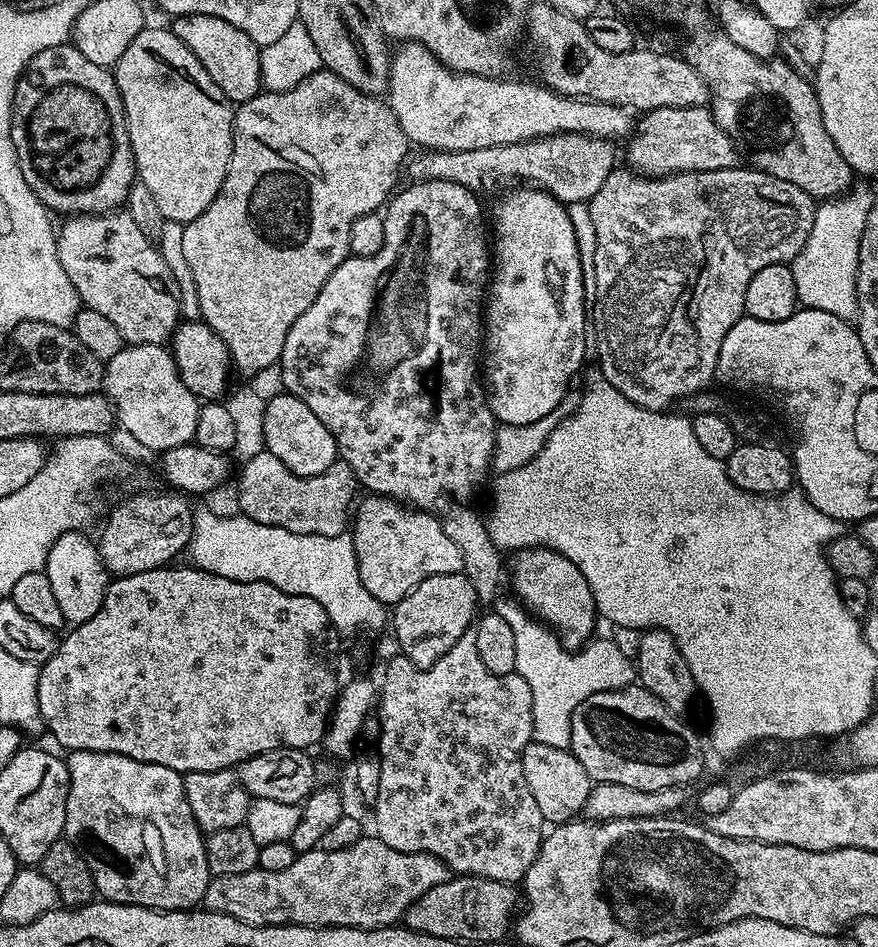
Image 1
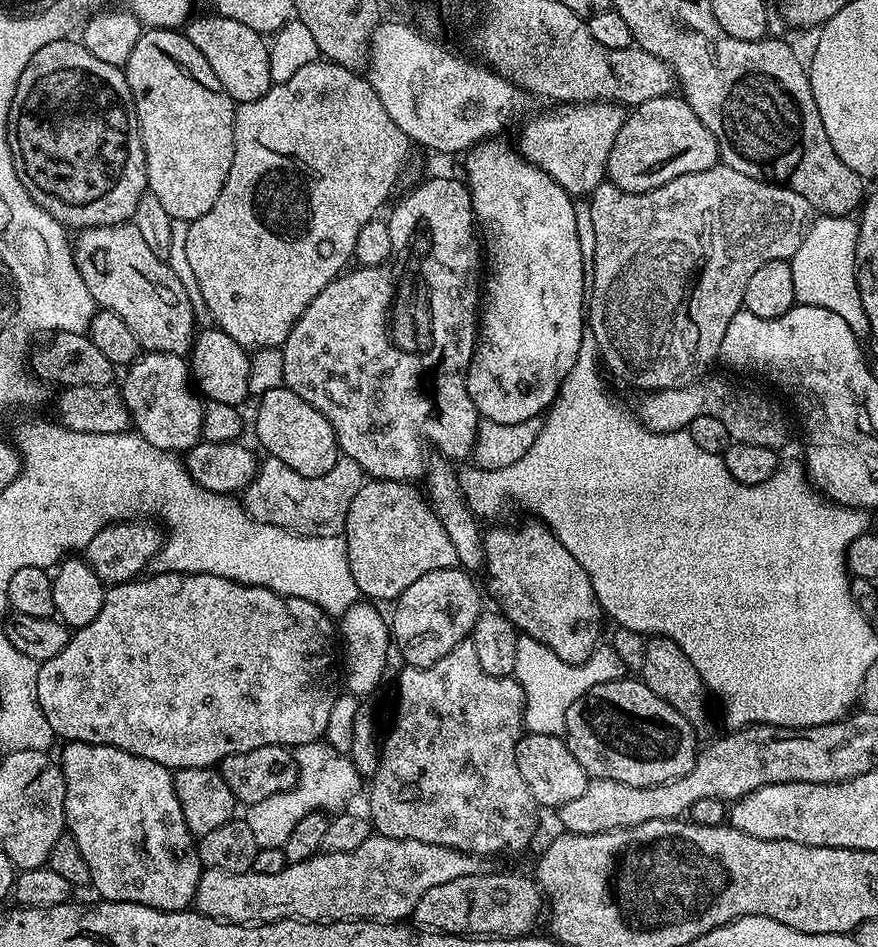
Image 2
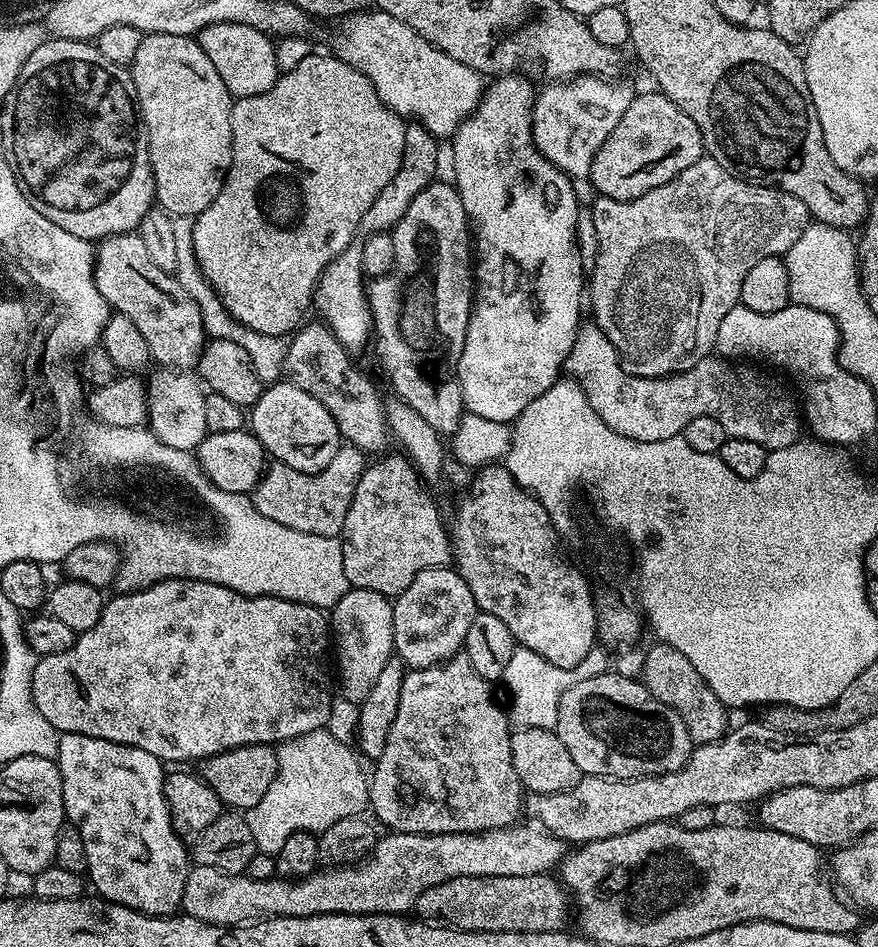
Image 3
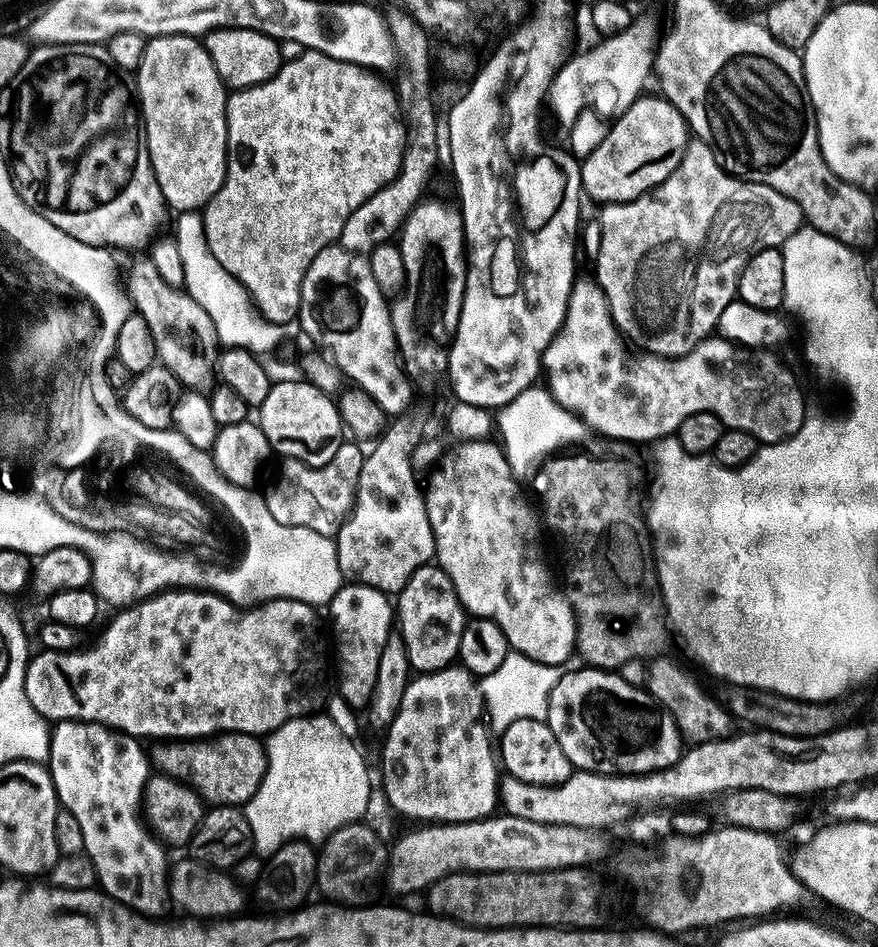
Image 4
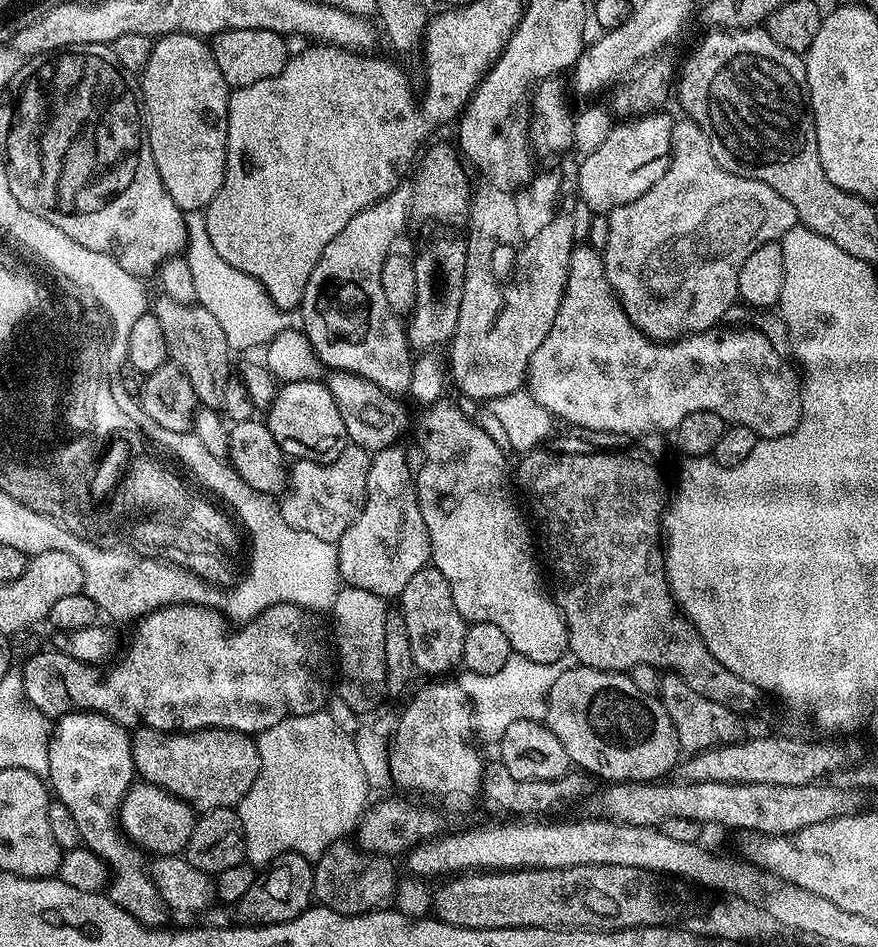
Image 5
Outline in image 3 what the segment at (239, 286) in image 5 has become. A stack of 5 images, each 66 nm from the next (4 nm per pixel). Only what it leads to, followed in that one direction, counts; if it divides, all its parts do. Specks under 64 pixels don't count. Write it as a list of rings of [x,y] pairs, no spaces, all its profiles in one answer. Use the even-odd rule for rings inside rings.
[[[180,218],[176,220],[174,239],[178,246],[178,266],[174,275],[186,290],[186,294],[190,294],[190,298],[194,298],[194,302],[198,302],[198,310],[202,310],[205,333],[212,338],[232,339],[239,346],[245,347],[252,359],[253,368],[259,380],[263,382],[279,381],[282,376],[281,369],[284,368],[284,359],[288,353],[288,340],[282,336],[263,336],[254,330],[243,328],[237,320],[232,319],[225,301],[221,299],[216,289],[209,284],[208,279],[204,277],[204,273],[200,270],[200,263],[197,262],[194,254],[192,226],[187,219]]]

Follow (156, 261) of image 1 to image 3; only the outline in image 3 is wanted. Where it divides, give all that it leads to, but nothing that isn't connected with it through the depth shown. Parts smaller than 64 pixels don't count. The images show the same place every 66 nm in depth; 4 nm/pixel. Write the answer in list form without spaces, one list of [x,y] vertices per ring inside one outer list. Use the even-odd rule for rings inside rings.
[[[136,232],[106,236],[94,256],[96,289],[106,298],[109,309],[128,316],[146,338],[148,355],[165,369],[192,370],[197,367],[206,343],[202,310],[186,294],[175,275],[162,270],[146,251],[146,242]]]

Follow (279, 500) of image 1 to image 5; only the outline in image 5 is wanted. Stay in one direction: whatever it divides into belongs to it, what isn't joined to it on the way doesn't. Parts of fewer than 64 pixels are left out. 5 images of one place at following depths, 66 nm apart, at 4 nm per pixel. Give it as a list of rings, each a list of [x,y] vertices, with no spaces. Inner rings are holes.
[[[349,443],[333,460],[296,460],[290,468],[288,487],[279,501],[282,518],[314,538],[338,542],[342,534],[358,518],[367,496],[366,478],[370,474],[372,456],[369,449]]]

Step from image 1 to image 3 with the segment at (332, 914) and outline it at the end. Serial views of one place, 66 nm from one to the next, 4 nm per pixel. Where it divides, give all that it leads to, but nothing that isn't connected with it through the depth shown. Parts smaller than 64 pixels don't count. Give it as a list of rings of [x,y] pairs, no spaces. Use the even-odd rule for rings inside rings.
[[[513,826],[510,828],[495,828],[489,832],[463,832],[462,834],[406,834],[405,832],[389,831],[388,836],[381,835],[377,839],[372,851],[362,860],[357,860],[355,864],[341,864],[339,866],[324,866],[319,870],[311,872],[309,876],[299,878],[273,878],[266,881],[258,881],[247,874],[235,876],[222,870],[214,870],[214,866],[202,866],[196,864],[189,867],[188,877],[186,878],[186,890],[182,890],[182,902],[180,907],[183,915],[193,916],[202,922],[211,924],[227,924],[229,926],[243,926],[249,922],[266,920],[274,916],[317,916],[318,914],[362,914],[368,915],[369,912],[391,912],[393,914],[408,914],[416,907],[416,900],[423,892],[430,890],[430,886],[438,886],[438,882],[450,882],[450,878],[466,878],[467,876],[533,876],[534,874],[548,874],[559,865],[566,855],[566,845],[564,841],[553,836],[539,827],[520,828]]]

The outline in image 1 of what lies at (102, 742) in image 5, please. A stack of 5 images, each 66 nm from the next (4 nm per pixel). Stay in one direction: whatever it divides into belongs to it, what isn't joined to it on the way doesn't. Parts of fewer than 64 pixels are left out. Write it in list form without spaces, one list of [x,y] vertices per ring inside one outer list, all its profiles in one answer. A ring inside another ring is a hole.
[[[78,750],[68,752],[66,756],[68,773],[70,774],[70,790],[66,798],[66,822],[64,823],[63,839],[68,840],[80,852],[86,865],[93,875],[95,891],[109,904],[129,904],[143,908],[157,908],[160,912],[183,912],[192,910],[203,901],[206,886],[210,879],[208,863],[206,862],[205,833],[201,832],[195,821],[194,811],[190,810],[186,792],[183,789],[184,777],[179,772],[170,770],[170,766],[154,766],[150,762],[138,762],[134,758],[126,758],[122,754],[95,752],[94,750]]]

